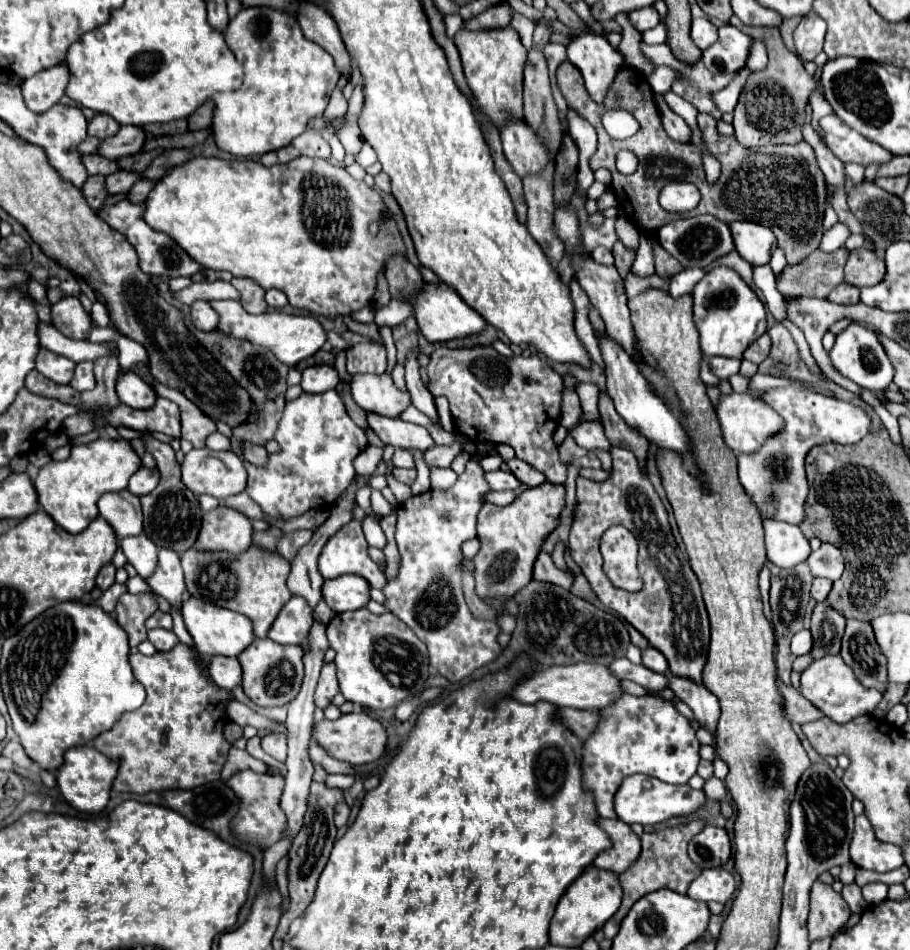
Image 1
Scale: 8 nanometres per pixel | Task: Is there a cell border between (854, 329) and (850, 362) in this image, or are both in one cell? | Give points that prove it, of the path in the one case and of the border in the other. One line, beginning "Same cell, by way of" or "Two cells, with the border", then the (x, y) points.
Same cell, by way of (848, 336)

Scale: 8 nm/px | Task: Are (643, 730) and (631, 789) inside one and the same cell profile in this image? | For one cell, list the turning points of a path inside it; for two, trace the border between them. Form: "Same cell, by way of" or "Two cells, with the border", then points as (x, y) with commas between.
Two cells, with the border (618, 819), (618, 815), (614, 810), (614, 798), (618, 788), (628, 776), (645, 774), (652, 778), (659, 778), (662, 782), (668, 784), (689, 784)

